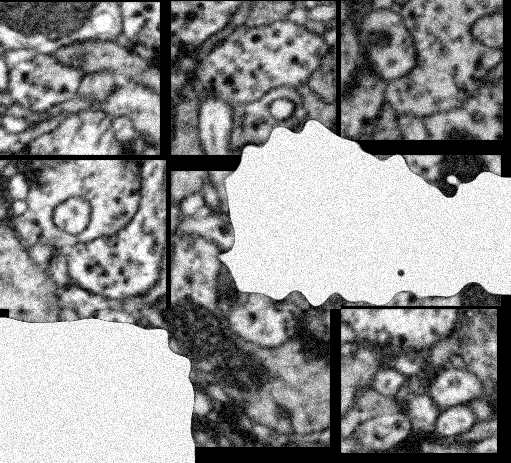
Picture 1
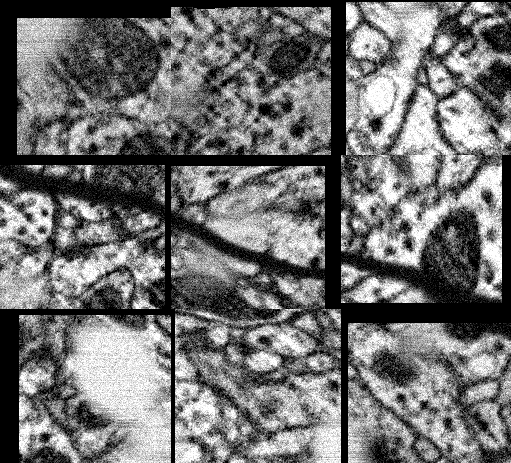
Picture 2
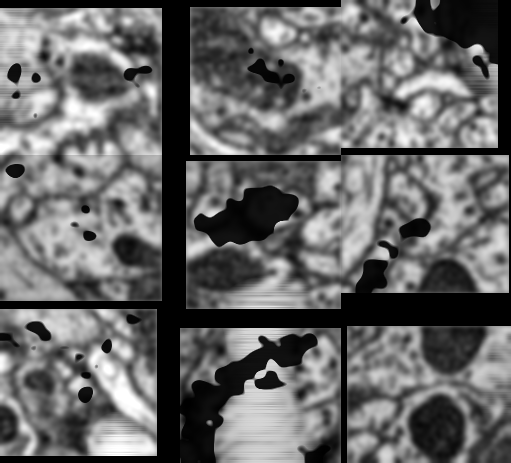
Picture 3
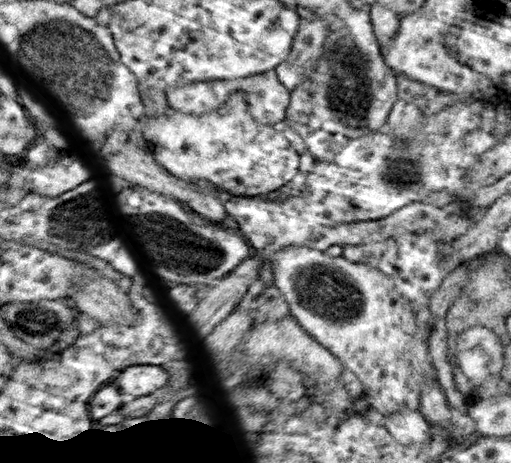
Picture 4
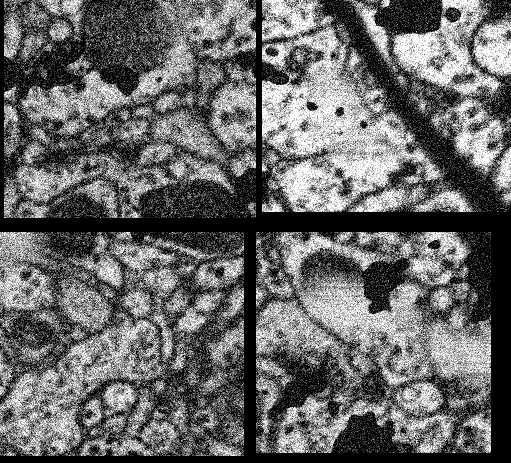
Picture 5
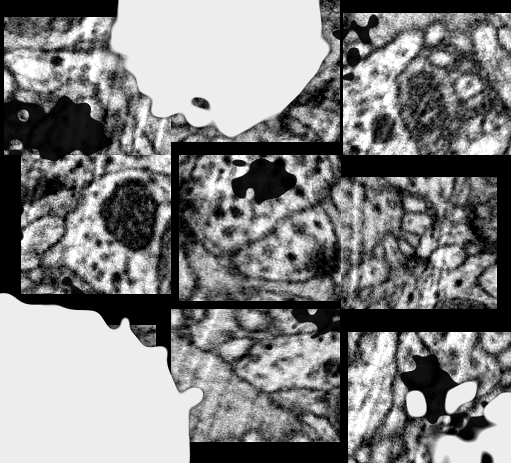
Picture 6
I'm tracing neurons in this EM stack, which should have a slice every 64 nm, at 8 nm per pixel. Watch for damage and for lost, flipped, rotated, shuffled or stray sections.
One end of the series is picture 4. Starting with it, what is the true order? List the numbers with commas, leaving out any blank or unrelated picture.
4, 5, 2, 3, 6, 1

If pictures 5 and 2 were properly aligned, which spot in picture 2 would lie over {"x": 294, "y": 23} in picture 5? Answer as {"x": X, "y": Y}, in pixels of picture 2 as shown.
{"x": 289, "y": 148}

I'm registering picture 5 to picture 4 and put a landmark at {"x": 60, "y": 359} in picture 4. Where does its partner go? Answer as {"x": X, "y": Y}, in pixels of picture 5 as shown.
{"x": 55, "y": 368}

